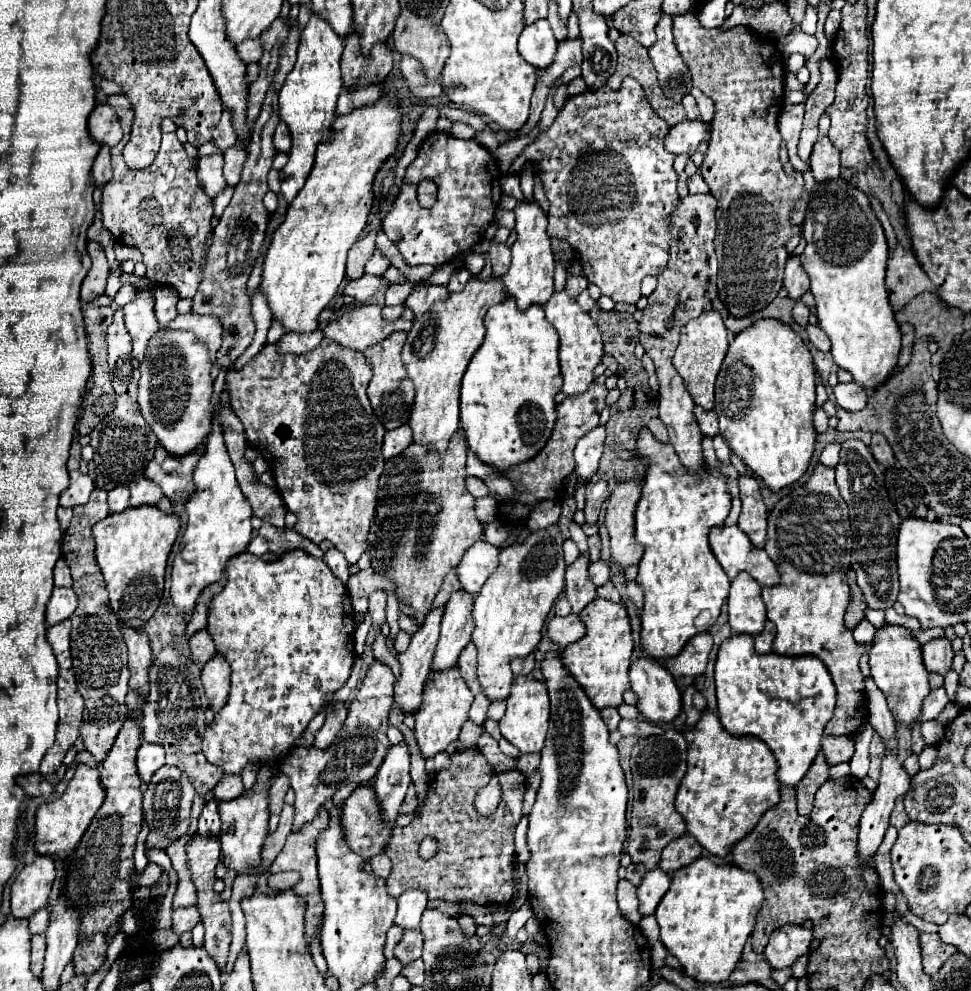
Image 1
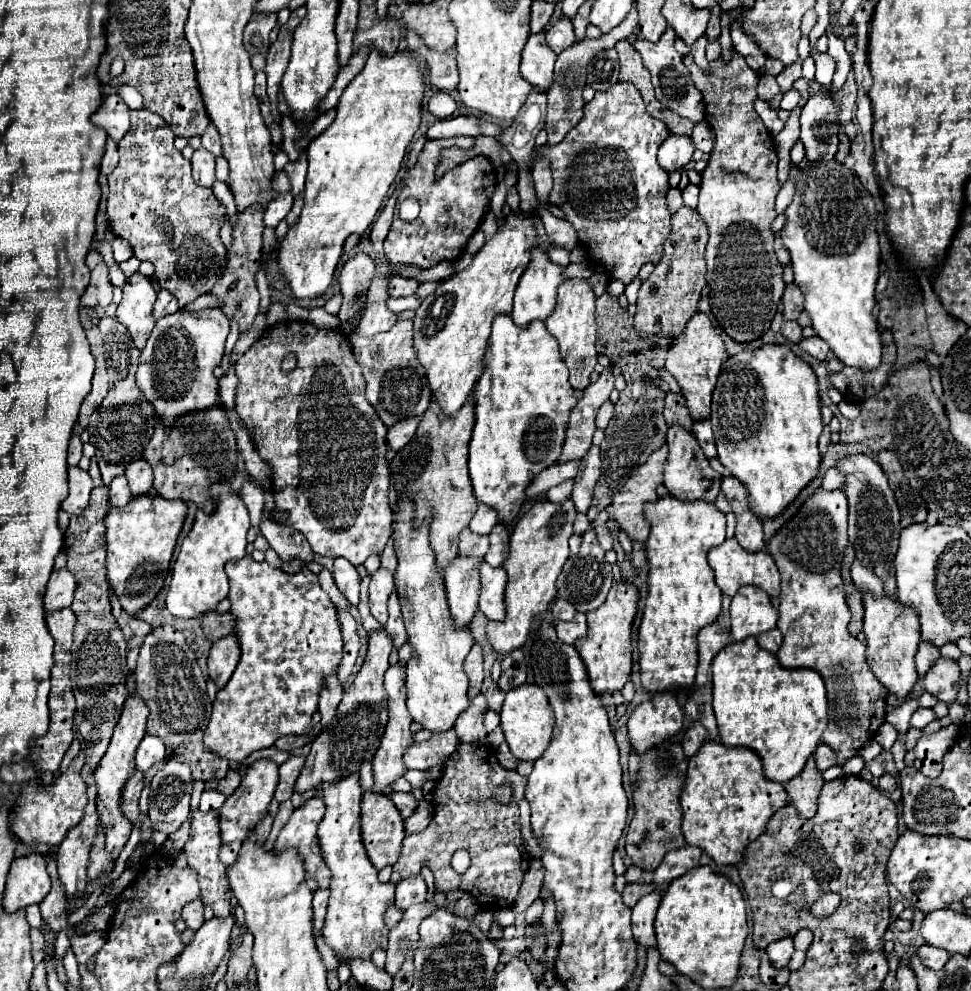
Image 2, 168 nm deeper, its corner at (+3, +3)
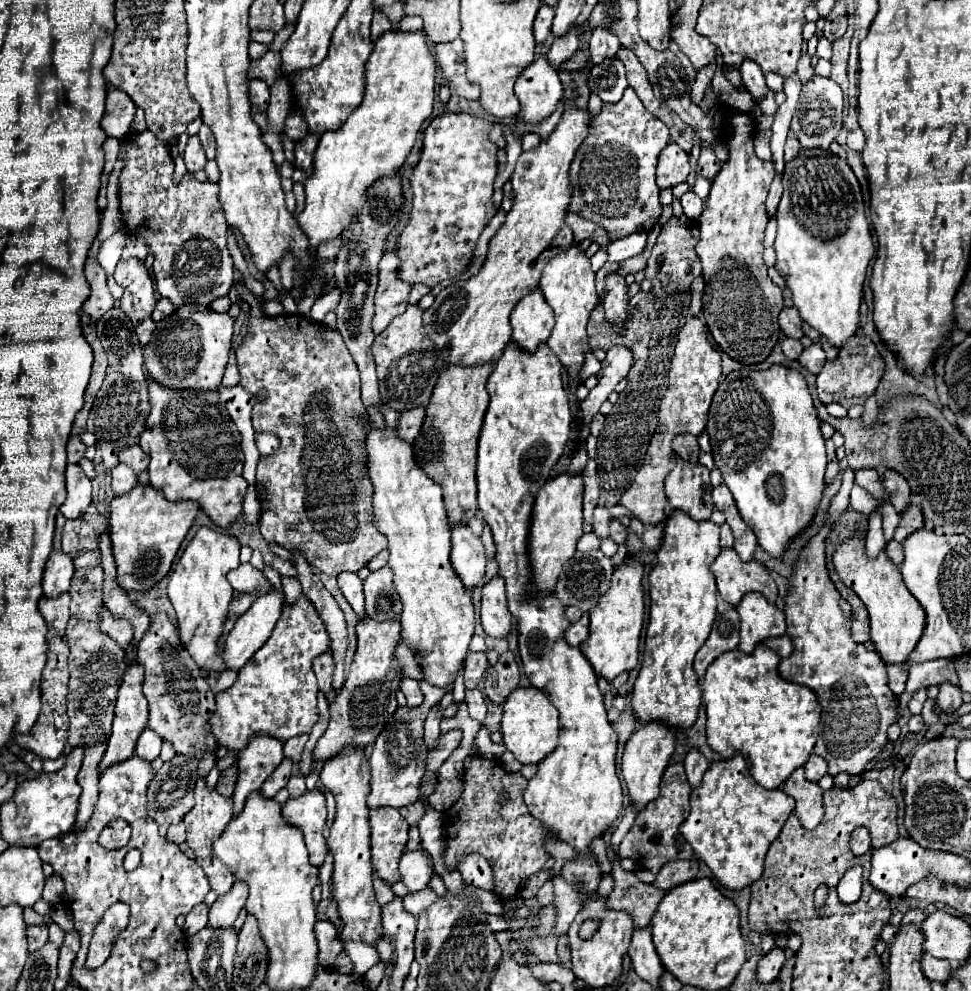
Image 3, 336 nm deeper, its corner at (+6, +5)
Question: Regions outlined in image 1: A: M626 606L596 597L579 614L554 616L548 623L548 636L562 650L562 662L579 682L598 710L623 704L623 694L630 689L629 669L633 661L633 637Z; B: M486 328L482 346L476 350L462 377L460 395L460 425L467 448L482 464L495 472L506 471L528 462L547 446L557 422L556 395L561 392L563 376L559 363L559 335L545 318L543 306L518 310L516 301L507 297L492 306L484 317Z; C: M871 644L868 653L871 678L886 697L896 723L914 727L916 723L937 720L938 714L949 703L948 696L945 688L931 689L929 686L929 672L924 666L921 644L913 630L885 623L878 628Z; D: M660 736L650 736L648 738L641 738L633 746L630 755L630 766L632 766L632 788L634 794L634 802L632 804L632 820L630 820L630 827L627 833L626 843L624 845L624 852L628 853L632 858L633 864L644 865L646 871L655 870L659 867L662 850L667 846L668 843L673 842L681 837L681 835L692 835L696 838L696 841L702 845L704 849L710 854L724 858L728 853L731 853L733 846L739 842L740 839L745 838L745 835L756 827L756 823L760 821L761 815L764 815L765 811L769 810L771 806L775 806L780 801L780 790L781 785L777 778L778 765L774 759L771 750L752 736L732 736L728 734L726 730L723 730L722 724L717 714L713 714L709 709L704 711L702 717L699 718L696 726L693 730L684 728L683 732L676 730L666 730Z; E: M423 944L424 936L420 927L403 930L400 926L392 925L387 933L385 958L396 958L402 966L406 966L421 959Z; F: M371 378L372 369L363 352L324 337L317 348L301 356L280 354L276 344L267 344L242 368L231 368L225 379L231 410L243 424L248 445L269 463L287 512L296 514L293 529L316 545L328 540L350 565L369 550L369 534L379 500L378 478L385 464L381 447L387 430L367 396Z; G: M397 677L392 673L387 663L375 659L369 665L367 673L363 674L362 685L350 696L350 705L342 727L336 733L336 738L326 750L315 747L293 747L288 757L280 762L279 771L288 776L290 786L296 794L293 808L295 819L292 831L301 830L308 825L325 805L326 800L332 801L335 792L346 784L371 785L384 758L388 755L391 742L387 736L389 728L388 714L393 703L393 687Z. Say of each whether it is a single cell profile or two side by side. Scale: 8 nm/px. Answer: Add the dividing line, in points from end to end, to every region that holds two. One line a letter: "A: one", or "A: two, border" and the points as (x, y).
A: two, border (579, 615), (585, 632), (576, 641), (570, 643), (562, 650)
B: one
C: two, border (931, 689), (923, 698), (917, 722)
D: two, border (682, 732), (686, 742), (686, 771), (677, 787), (674, 806), (685, 822), (687, 833)
E: two, border (403, 930), (401, 937), (393, 947), (393, 957)
F: one
G: one

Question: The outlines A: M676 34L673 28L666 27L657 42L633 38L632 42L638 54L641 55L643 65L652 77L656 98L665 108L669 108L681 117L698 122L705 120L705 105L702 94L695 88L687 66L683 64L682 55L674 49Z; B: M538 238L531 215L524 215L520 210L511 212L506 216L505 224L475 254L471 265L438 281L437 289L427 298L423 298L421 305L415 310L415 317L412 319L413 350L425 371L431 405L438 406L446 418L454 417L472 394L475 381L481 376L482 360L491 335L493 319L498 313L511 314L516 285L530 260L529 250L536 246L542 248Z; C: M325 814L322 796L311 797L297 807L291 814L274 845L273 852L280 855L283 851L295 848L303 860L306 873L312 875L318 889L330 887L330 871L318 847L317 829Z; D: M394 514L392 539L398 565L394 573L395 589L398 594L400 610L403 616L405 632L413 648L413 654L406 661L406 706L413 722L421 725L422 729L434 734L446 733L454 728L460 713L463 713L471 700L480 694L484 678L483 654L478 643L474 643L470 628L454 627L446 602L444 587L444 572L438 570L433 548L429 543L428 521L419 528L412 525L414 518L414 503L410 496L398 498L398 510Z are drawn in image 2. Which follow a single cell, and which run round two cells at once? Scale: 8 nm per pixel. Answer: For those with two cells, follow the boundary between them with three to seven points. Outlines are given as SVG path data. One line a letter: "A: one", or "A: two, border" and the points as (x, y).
A: one
B: one
C: one
D: two, border (474, 643), (469, 648), (463, 662), (463, 669), (467, 678), (467, 695), (470, 700)

